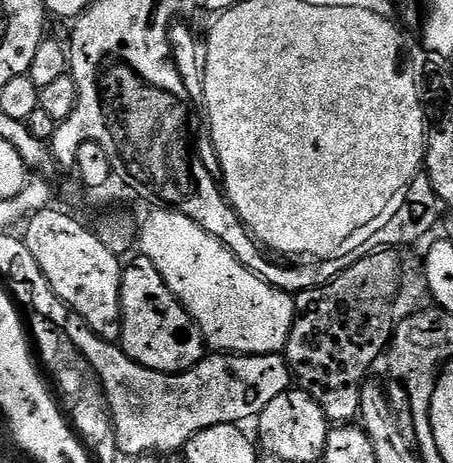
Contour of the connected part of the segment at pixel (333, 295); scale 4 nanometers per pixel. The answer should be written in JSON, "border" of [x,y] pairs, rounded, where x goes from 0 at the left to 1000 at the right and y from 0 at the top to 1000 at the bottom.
{"border":[[[843,536],[806,551],[713,618],[649,639],[645,711],[625,762],[662,842],[680,847],[737,916],[790,903],[806,806],[865,739],[876,700],[868,663],[890,594],[879,546]]]}

